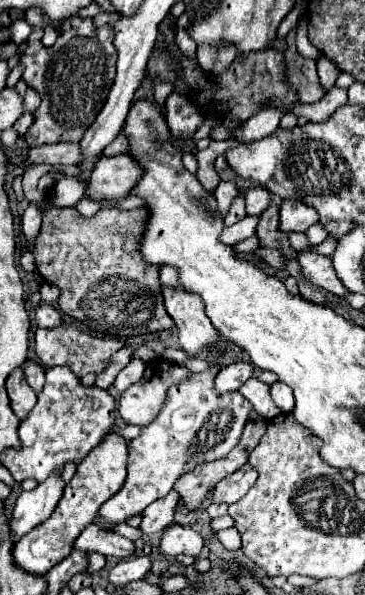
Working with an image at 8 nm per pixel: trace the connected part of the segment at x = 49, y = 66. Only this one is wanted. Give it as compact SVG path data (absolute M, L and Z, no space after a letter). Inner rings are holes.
M69 18L63 24L63 34L51 48L41 44L43 30L33 28L29 36L29 46L21 56L25 66L23 78L27 86L33 86L41 94L41 106L35 112L37 122L25 134L29 146L55 144L55 142L79 142L85 130L93 124L101 106L105 106L105 96L113 86L117 50L113 46L111 26L103 26L95 32L93 20Z

